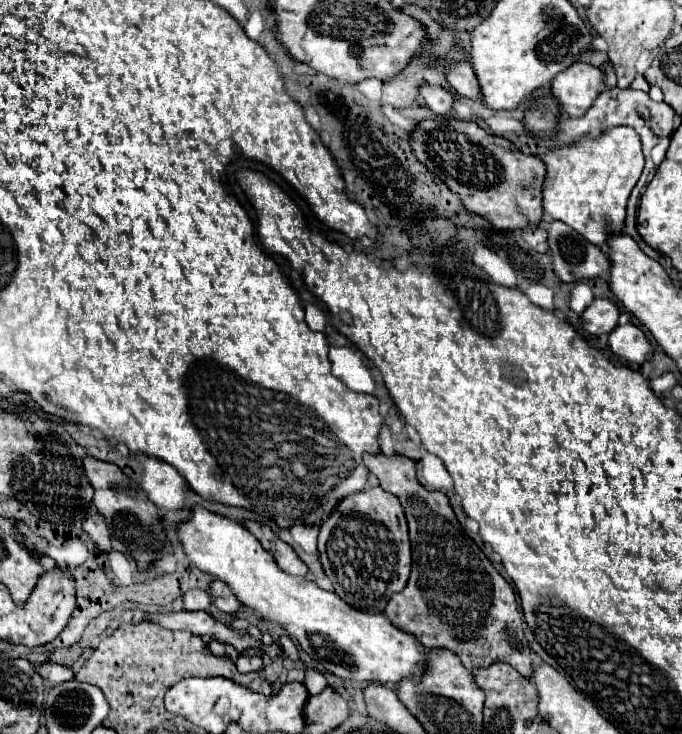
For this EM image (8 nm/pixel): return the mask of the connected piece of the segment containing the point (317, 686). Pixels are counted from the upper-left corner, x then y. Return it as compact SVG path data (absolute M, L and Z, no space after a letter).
M308 669L308 671L306 671L306 687L308 687L310 695L320 693L322 689L326 689L326 679L324 679L324 675L318 673L318 671L314 671L314 669Z

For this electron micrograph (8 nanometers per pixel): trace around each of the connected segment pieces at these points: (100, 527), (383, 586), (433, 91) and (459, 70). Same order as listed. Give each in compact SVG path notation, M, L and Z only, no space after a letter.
M90 513L84 523L82 523L86 535L94 541L96 549L100 553L110 553L112 551L112 545L110 545L110 533L108 533L108 527L106 527L106 521L102 519L102 515L98 513Z
M382 487L346 497L320 529L318 555L342 601L364 613L384 613L392 593L404 589L412 567L406 517L398 499Z
M422 83L418 87L420 97L424 99L426 107L430 107L436 115L446 115L452 109L454 103L454 95L438 85L430 85L430 83Z
M468 61L452 63L452 65L448 67L448 71L446 71L446 81L448 81L450 87L456 89L456 93L480 101L478 81L474 79L474 71L472 71L472 67L470 67Z

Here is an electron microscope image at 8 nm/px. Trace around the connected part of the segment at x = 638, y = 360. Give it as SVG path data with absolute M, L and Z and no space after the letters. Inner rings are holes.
M632 323L616 325L612 329L612 333L608 335L608 343L610 343L612 353L616 353L618 357L622 357L630 363L636 363L636 365L642 365L644 361L648 361L652 357L650 341Z

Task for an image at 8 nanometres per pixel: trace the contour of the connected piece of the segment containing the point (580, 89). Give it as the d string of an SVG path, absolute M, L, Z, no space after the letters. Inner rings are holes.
M584 61L572 63L562 71L562 75L556 75L552 79L552 95L560 101L560 107L568 117L584 115L602 89L602 71Z

